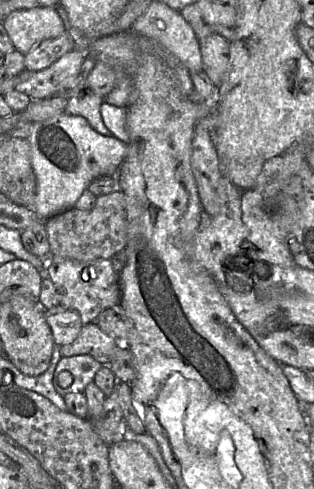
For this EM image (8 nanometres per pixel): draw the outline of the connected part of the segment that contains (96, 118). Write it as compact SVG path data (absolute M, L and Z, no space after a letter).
M89 89L75 92L68 97L66 113L87 119L91 127L100 134L110 136L101 116L101 104L105 97L96 95Z

